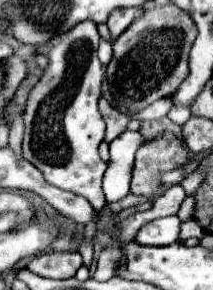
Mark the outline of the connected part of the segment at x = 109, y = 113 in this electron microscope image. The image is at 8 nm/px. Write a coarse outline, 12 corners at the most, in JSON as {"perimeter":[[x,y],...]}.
{"perimeter":[[103,96],[99,110],[107,124],[107,142],[127,130],[129,118]]}

